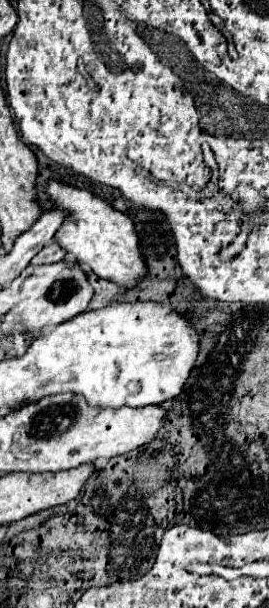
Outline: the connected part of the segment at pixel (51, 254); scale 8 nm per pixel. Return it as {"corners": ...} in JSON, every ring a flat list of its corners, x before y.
{"corners":[[51,240,37,256,33,256,31,264,51,264,51,262,59,262,59,260,65,258,65,254,67,252,55,240]]}

